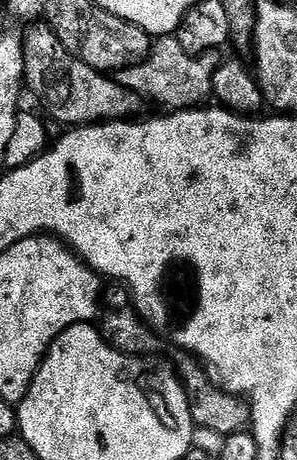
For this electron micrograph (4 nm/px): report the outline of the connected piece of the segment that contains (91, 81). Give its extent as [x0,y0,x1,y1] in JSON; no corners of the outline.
[22,26,141,126]

